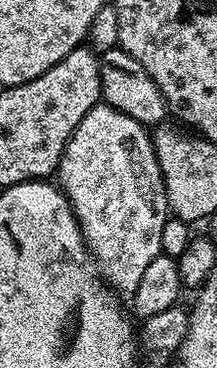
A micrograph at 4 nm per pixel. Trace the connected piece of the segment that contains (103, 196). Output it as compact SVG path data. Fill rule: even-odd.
M101 102L94 105L86 118L78 122L78 130L74 130L70 142L66 142L66 150L60 159L59 176L58 187L70 202L84 245L92 253L105 284L117 294L131 294L138 290L138 282L146 266L161 255L162 226L166 226L170 219L166 186L149 129L130 118L130 114L122 114L109 104Z

